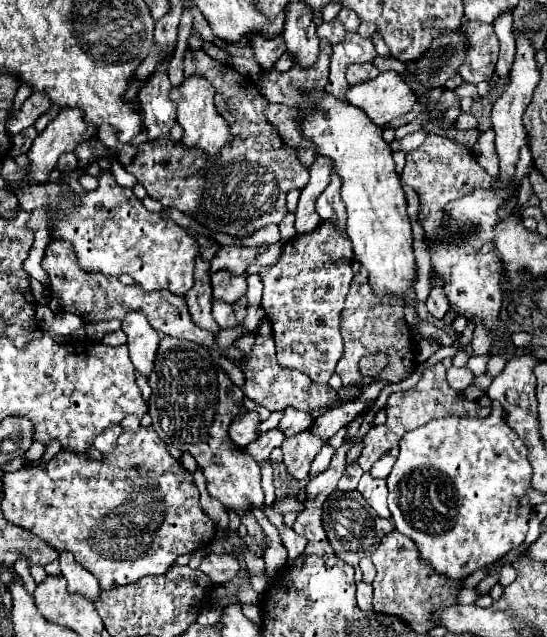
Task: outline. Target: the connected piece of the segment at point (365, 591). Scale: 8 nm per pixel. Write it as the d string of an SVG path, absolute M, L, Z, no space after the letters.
M360 582L358 584L356 598L358 598L358 608L360 610L364 610L364 612L370 612L372 610L372 586L370 584Z

